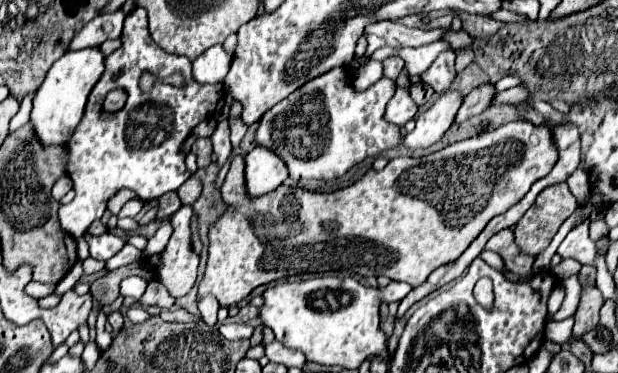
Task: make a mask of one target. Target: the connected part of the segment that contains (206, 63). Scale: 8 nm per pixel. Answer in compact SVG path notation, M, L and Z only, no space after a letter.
M212 45L192 61L192 77L198 83L220 83L224 81L232 63L232 55L222 45Z

